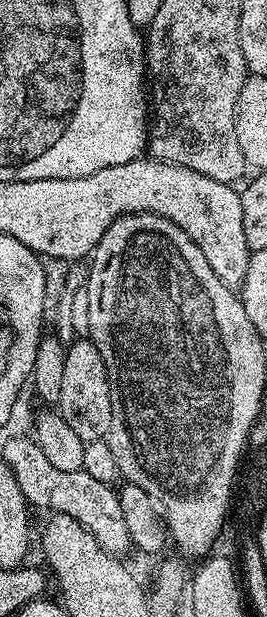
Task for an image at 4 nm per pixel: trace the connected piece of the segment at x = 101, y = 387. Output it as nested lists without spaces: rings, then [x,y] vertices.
[[[76,338],[70,341],[64,354],[61,396],[57,405],[65,422],[82,440],[104,439],[111,425],[111,391],[105,362],[101,359],[101,350],[90,338]]]

